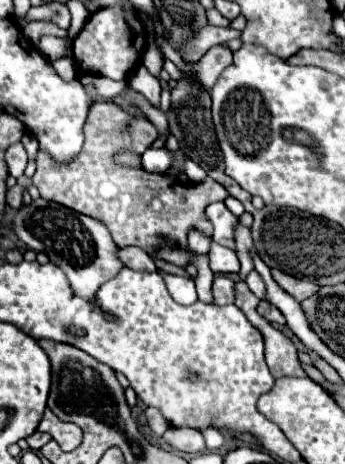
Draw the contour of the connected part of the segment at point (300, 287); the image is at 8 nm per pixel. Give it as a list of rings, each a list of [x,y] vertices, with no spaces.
[[[272,270],[272,276],[274,276],[274,280],[276,280],[276,282],[278,282],[290,296],[294,296],[298,302],[306,300],[308,296],[312,296],[314,292],[320,290],[320,286],[318,286],[316,282],[310,282],[310,280],[298,280],[298,278],[288,276],[288,274],[280,272],[280,270]]]

